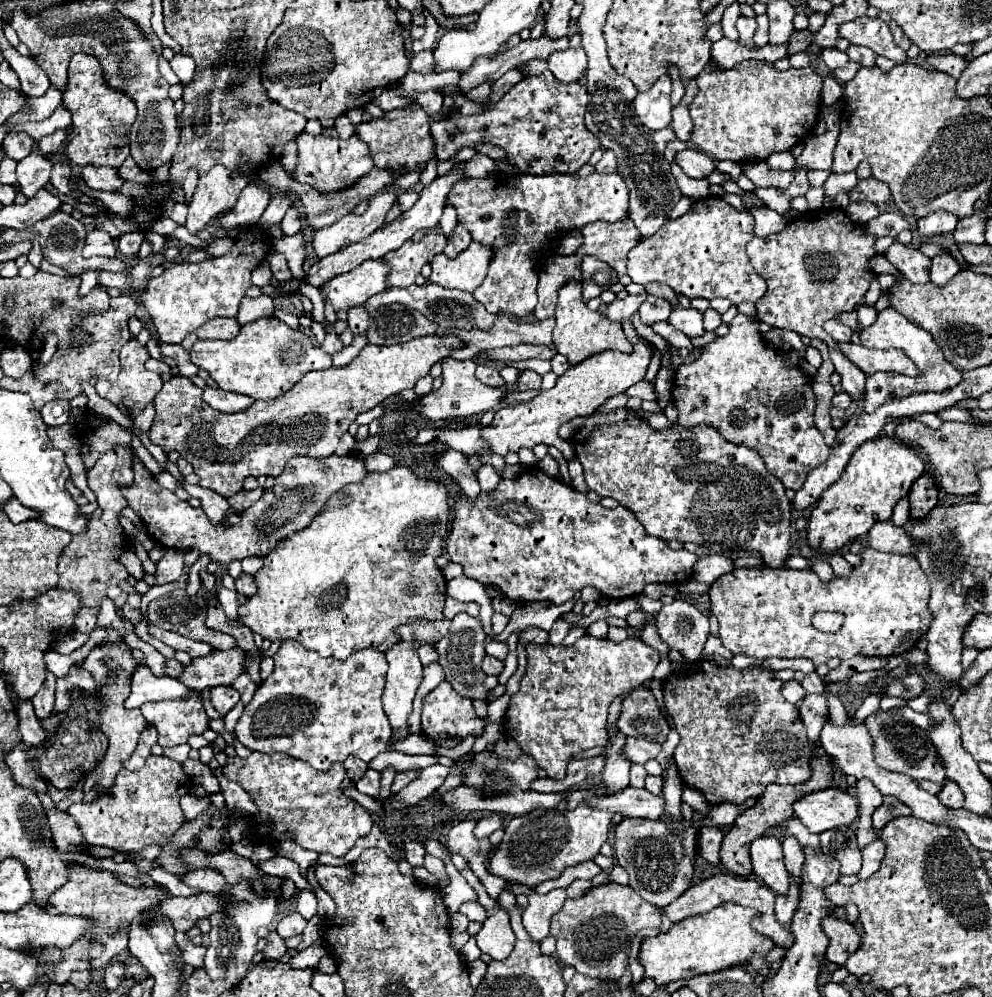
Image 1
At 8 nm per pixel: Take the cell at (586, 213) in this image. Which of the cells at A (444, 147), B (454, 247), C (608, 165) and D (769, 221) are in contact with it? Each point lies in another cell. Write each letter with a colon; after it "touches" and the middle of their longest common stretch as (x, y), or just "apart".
A: touches (544, 175)
B: touches (466, 230)
C: touches (605, 173)
D: apart

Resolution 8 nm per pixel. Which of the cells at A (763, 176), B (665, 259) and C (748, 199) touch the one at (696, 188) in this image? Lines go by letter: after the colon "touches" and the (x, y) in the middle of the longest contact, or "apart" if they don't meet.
A: apart
B: touches (700, 198)
C: apart

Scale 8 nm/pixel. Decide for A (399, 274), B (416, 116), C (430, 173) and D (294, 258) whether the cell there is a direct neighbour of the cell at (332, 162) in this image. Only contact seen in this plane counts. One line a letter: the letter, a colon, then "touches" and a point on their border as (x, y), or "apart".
A: apart
B: touches (368, 147)
C: apart
D: apart

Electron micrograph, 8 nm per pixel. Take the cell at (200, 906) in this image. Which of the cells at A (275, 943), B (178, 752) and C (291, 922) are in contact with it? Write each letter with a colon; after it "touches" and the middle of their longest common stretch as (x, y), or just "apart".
A: apart
B: apart
C: apart

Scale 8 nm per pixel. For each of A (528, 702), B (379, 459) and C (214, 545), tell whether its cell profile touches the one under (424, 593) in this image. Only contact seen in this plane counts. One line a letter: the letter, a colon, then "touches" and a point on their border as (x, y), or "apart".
A: apart
B: touches (383, 471)
C: touches (316, 513)

